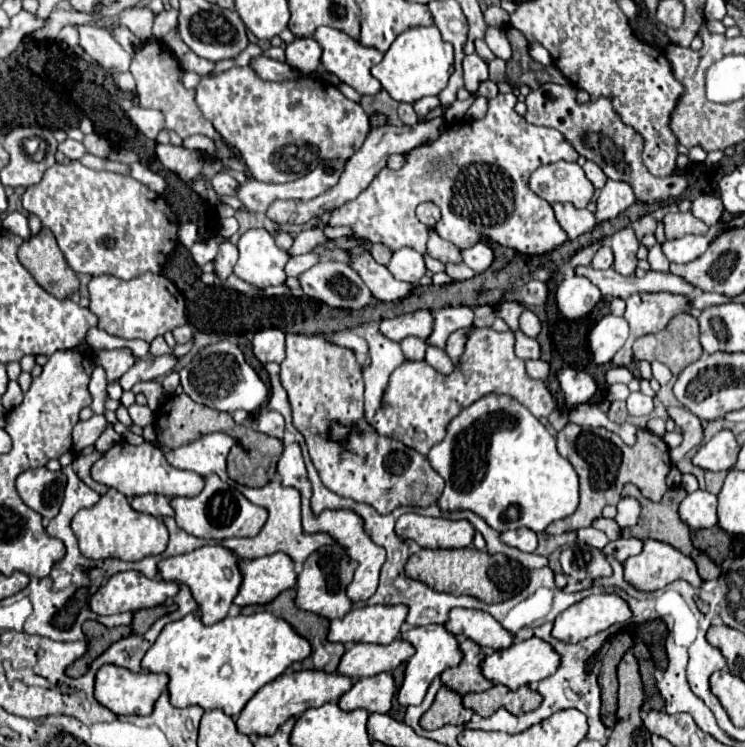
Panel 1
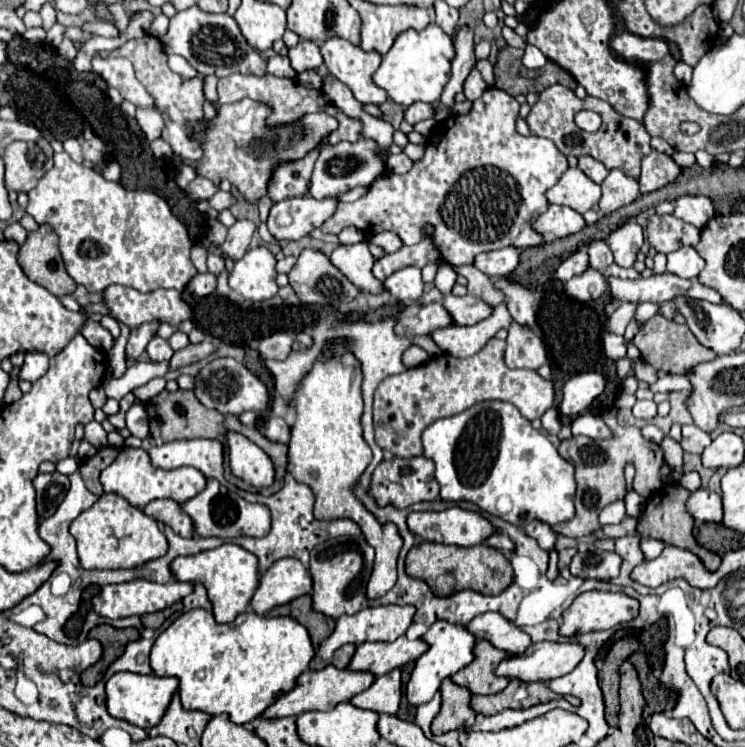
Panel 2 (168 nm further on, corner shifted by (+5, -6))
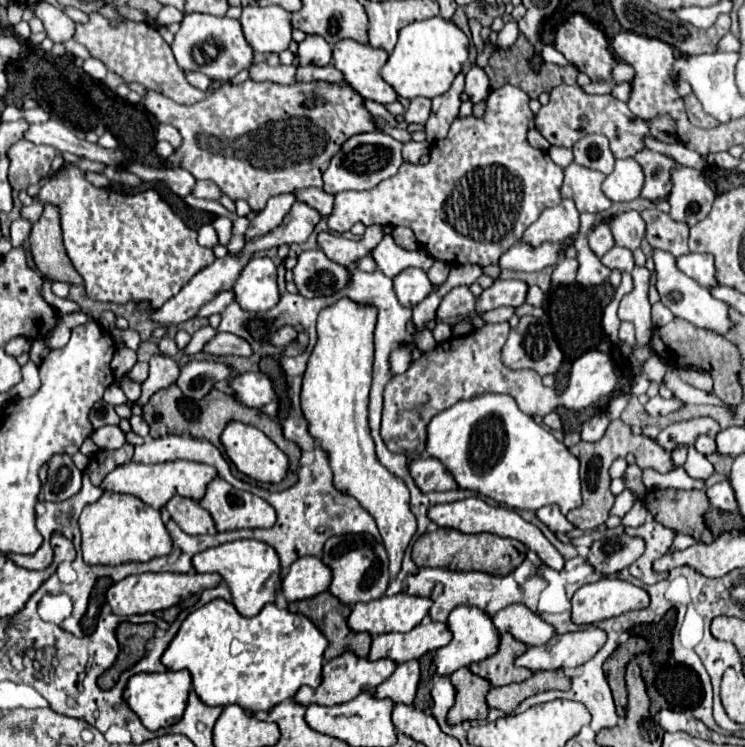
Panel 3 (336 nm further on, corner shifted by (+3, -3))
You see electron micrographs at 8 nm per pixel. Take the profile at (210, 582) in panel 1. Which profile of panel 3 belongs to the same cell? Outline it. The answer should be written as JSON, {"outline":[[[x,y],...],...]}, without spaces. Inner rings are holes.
{"outline":[[[233,540],[215,548],[207,548],[193,556],[191,560],[195,572],[215,572],[223,578],[231,592],[231,602],[241,616],[255,616],[261,608],[275,600],[275,590],[279,582],[277,552],[259,540]]]}

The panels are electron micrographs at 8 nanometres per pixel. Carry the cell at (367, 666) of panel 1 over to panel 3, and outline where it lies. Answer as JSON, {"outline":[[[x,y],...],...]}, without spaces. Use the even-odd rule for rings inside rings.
{"outline":[[[433,620],[421,622],[411,632],[405,634],[379,634],[371,642],[369,660],[389,658],[395,664],[403,664],[407,660],[421,658],[427,652],[433,652],[445,646],[451,640],[451,632],[445,624],[437,624]]]}

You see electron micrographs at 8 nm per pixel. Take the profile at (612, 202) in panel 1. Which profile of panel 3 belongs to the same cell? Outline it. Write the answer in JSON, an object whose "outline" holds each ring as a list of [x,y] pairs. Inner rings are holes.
{"outline":[[[633,158],[617,160],[615,170],[605,178],[603,192],[613,202],[629,202],[639,198],[643,188],[643,170]]]}

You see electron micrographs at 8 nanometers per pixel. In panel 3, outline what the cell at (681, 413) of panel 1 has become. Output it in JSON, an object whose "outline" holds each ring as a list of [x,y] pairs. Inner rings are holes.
{"outline":[[[697,436],[695,448],[697,448],[697,452],[701,452],[701,454],[705,454],[705,456],[715,454],[715,440],[709,438],[709,436]]]}

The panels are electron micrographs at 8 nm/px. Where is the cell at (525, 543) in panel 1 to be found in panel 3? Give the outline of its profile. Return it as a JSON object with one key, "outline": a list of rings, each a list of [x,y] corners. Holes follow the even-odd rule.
{"outline":[[[545,506],[545,508],[539,508],[537,510],[537,518],[551,530],[551,532],[571,532],[573,530],[573,524],[567,522],[567,518],[559,512],[559,508],[553,508],[553,506]]]}

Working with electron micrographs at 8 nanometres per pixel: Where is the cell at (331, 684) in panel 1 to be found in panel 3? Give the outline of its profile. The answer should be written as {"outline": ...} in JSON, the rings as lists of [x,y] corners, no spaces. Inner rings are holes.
{"outline":[[[345,652],[329,662],[323,664],[323,680],[321,684],[313,690],[309,686],[299,688],[299,692],[293,696],[293,702],[303,704],[303,706],[311,706],[311,704],[319,704],[319,706],[335,706],[335,704],[345,704],[349,700],[353,700],[357,694],[361,692],[369,692],[373,688],[377,688],[381,682],[385,682],[397,664],[393,664],[393,660],[367,660],[367,658],[357,658],[353,652]]]}

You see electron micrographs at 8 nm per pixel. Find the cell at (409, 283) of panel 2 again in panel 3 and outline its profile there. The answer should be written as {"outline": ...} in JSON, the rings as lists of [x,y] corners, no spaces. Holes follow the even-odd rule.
{"outline":[[[407,268],[393,278],[393,288],[403,306],[415,306],[433,290],[433,284],[421,268]]]}

